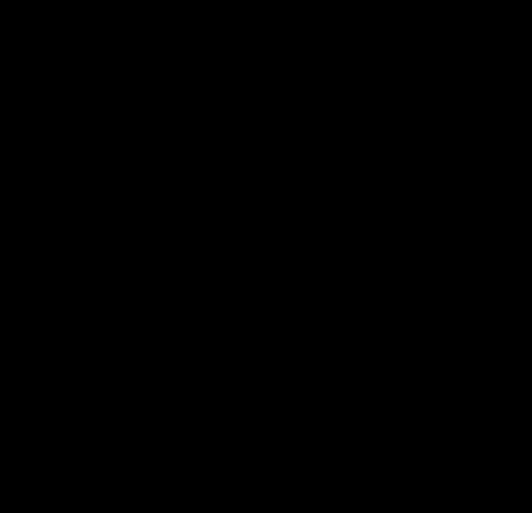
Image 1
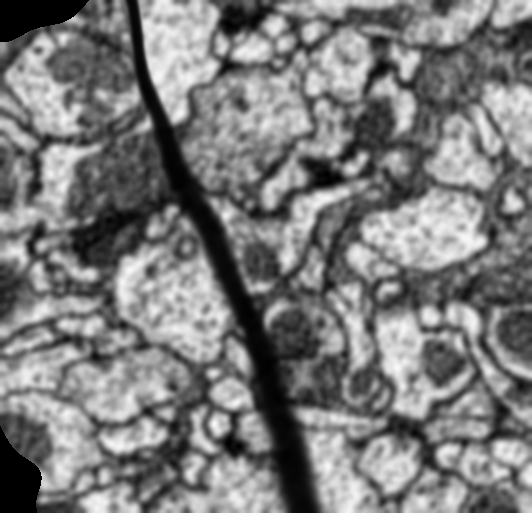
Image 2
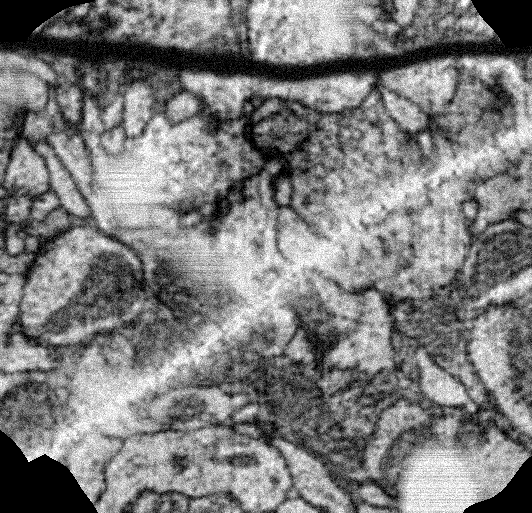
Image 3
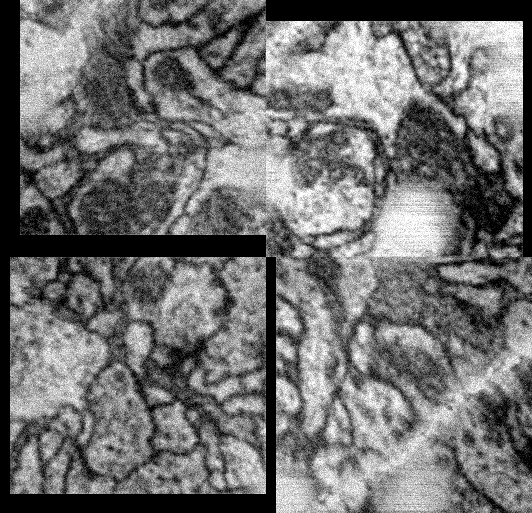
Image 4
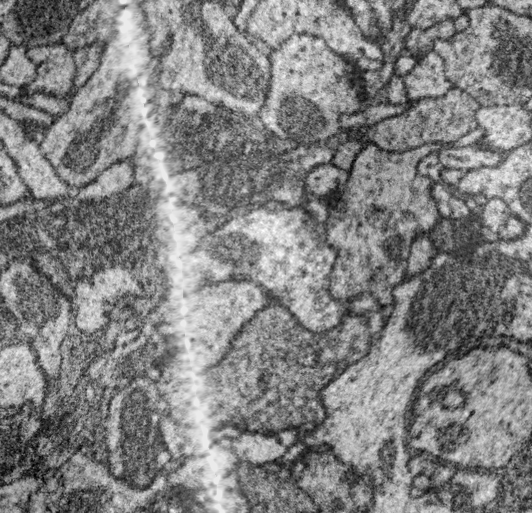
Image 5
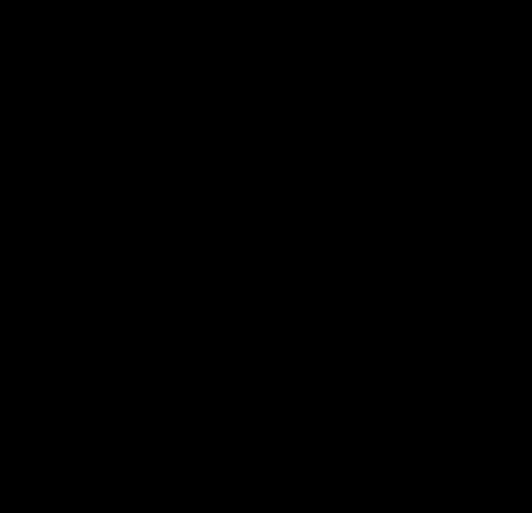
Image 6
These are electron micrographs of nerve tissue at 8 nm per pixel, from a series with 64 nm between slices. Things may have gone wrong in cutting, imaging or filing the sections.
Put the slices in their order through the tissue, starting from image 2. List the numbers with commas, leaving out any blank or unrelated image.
2, 4, 5, 3

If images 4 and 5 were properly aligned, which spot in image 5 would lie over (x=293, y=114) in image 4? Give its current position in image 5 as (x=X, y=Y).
(x=401, y=473)

